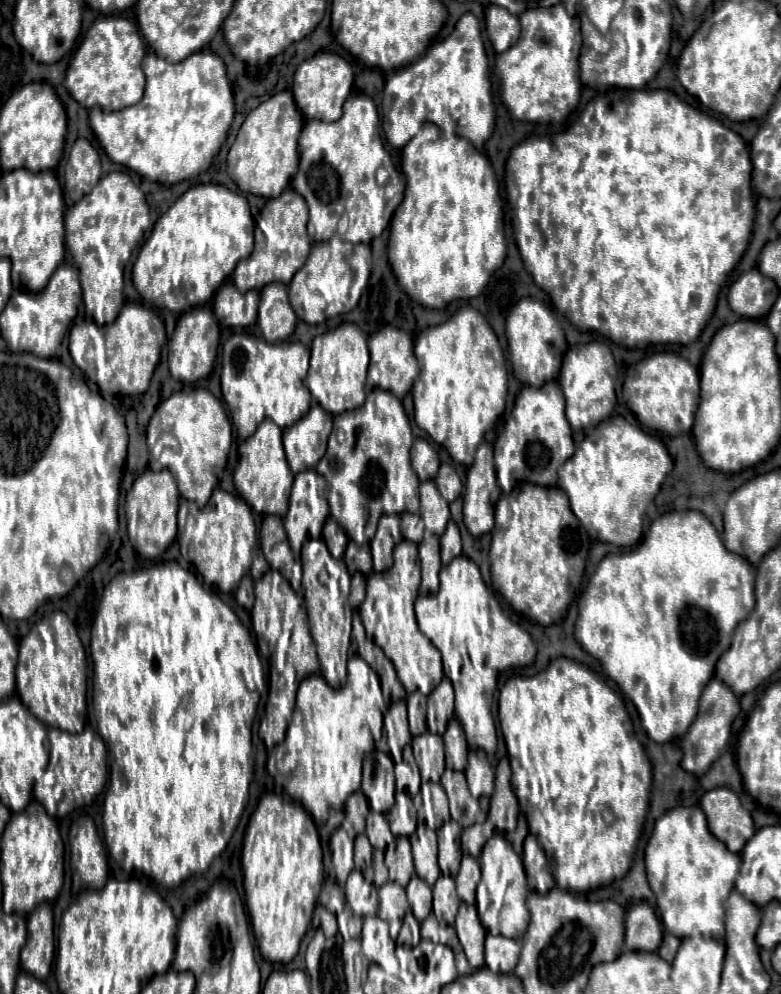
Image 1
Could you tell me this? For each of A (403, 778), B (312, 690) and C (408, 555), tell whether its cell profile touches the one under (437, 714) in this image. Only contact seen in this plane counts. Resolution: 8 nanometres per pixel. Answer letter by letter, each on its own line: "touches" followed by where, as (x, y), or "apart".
A: apart
B: apart
C: touches (436, 686)

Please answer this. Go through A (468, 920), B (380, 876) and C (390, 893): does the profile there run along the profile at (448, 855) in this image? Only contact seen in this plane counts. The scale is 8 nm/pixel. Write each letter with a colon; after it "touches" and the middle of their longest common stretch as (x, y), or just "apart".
A: apart
B: apart
C: apart

